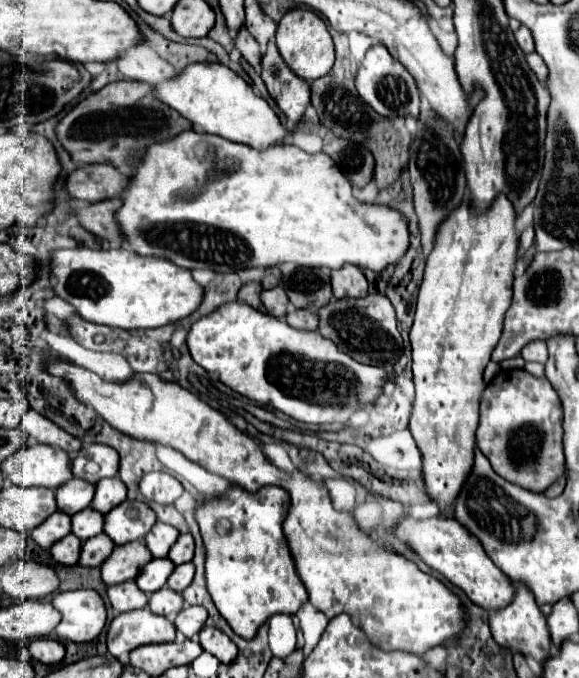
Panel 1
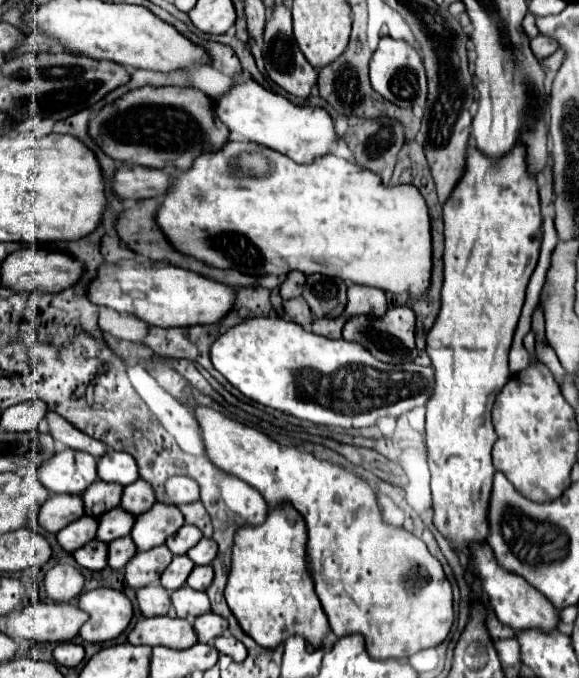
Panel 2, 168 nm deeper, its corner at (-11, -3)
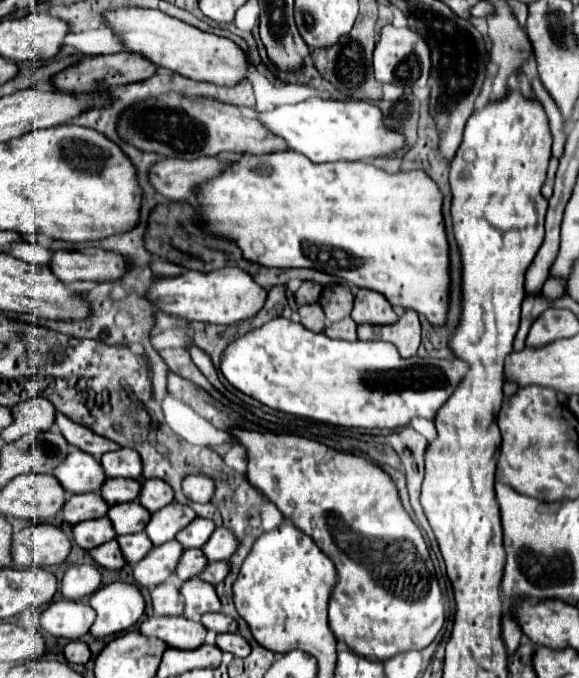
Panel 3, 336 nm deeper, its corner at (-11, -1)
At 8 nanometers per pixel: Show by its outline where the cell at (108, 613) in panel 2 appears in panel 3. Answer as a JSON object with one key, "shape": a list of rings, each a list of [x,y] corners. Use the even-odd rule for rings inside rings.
{"shape":[[[113,582],[95,590],[89,598],[89,606],[97,612],[89,632],[95,638],[105,638],[131,628],[141,618],[145,600],[137,586]]]}

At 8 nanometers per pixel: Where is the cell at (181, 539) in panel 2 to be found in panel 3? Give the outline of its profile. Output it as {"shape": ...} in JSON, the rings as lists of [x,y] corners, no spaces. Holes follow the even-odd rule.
{"shape":[[[195,518],[187,528],[183,528],[177,536],[175,536],[175,540],[187,550],[187,548],[201,548],[207,540],[209,540],[209,536],[211,536],[211,532],[215,530],[215,524],[211,522],[211,520],[205,520],[205,518]]]}

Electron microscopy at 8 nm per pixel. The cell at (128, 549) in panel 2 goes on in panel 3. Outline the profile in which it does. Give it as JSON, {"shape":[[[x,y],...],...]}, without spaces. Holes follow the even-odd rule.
{"shape":[[[145,532],[117,536],[117,542],[121,546],[121,552],[123,552],[123,558],[127,564],[137,564],[153,548],[153,544],[151,544],[151,540],[147,540]]]}

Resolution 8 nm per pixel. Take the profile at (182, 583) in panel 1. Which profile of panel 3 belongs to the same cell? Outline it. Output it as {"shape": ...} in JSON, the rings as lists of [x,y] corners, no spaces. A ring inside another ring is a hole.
{"shape":[[[209,562],[207,568],[199,574],[199,578],[215,586],[227,576],[227,572],[229,572],[229,564],[227,562]]]}

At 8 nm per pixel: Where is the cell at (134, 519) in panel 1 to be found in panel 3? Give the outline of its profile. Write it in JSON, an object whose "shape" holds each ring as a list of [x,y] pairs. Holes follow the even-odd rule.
{"shape":[[[171,502],[165,508],[151,514],[149,524],[145,526],[145,534],[149,536],[153,546],[159,546],[159,544],[163,544],[167,540],[173,540],[175,534],[183,526],[187,526],[195,516],[197,514],[189,506]]]}

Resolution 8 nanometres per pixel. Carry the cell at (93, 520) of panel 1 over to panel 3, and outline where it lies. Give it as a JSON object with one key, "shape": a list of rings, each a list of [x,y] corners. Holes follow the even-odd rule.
{"shape":[[[137,502],[115,504],[107,512],[107,518],[113,522],[115,534],[119,534],[119,536],[143,532],[143,528],[147,526],[147,516],[151,516],[151,514],[147,510],[143,510],[143,506]]]}

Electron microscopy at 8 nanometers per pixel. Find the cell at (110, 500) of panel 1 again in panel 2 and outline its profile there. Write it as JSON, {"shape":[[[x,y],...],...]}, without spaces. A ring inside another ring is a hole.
{"shape":[[[139,478],[139,482],[125,486],[121,508],[125,508],[127,512],[139,516],[143,510],[149,510],[153,504],[155,504],[155,492],[153,492],[153,486],[149,486],[149,482],[143,482]]]}

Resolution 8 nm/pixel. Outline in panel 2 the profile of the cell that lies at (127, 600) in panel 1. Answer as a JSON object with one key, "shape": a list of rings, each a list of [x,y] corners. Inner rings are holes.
{"shape":[[[161,584],[139,588],[135,594],[137,594],[137,604],[143,616],[165,616],[171,608],[169,592],[163,590]]]}

